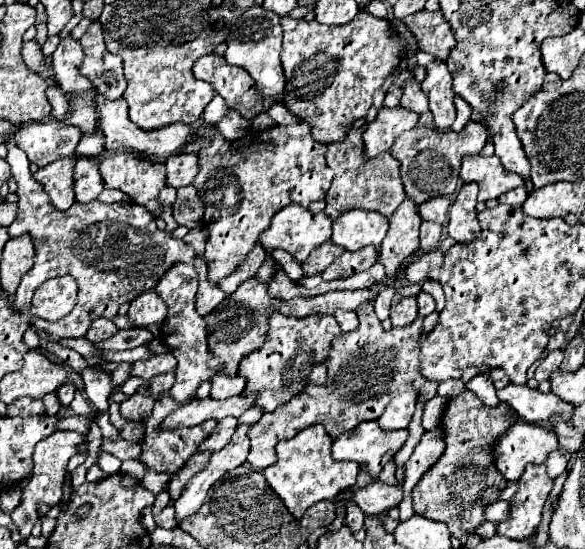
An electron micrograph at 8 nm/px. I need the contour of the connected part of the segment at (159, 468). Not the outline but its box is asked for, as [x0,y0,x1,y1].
[140,393,216,473]

